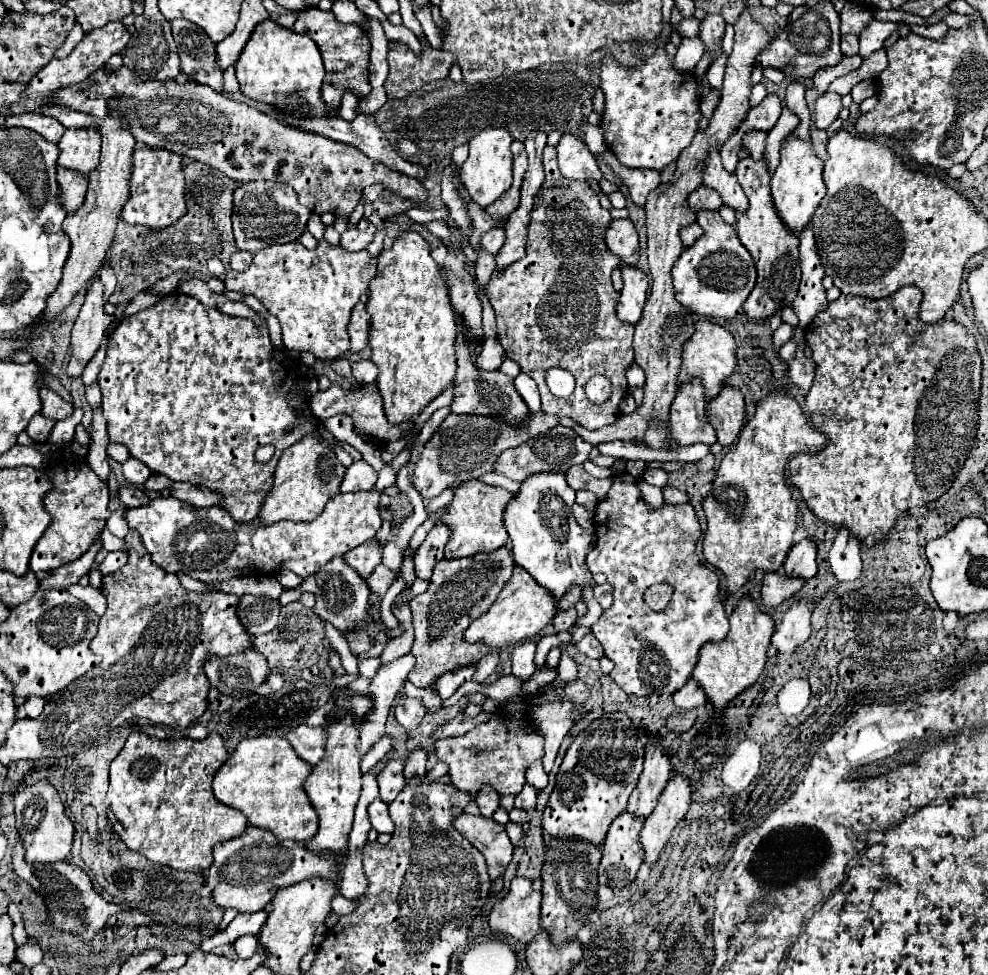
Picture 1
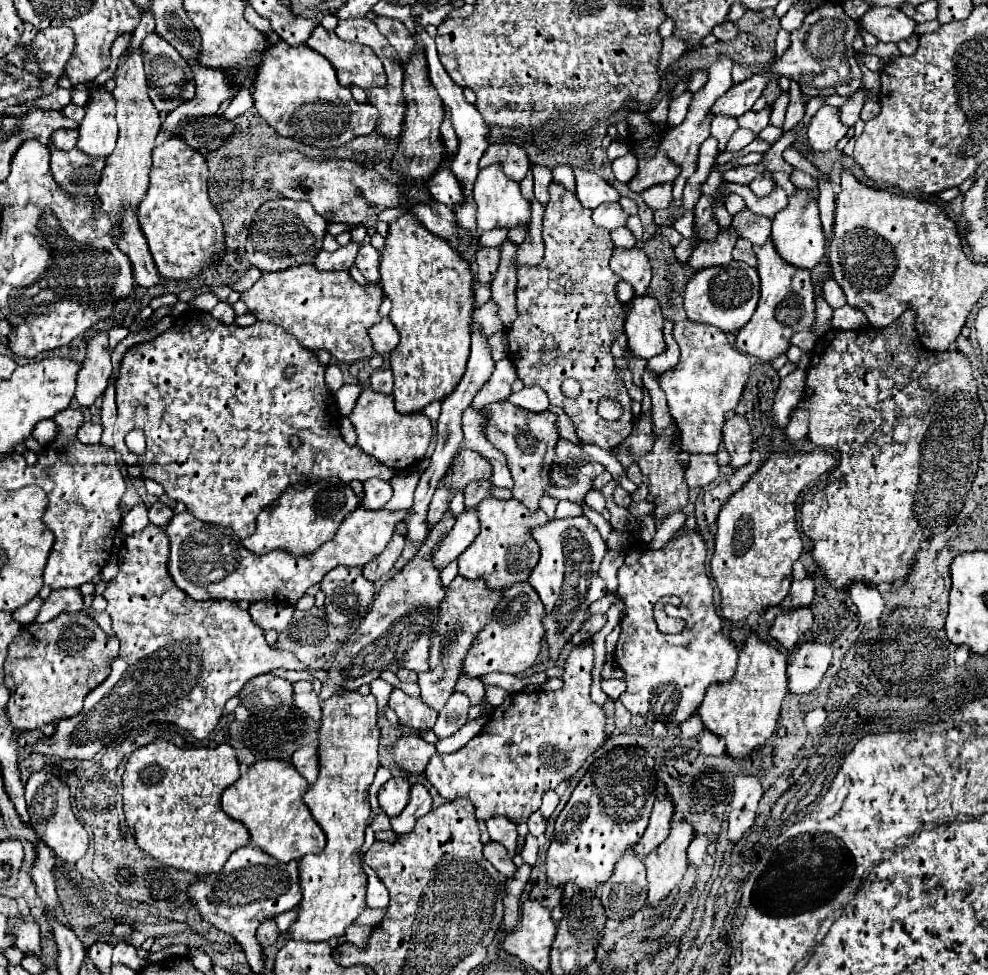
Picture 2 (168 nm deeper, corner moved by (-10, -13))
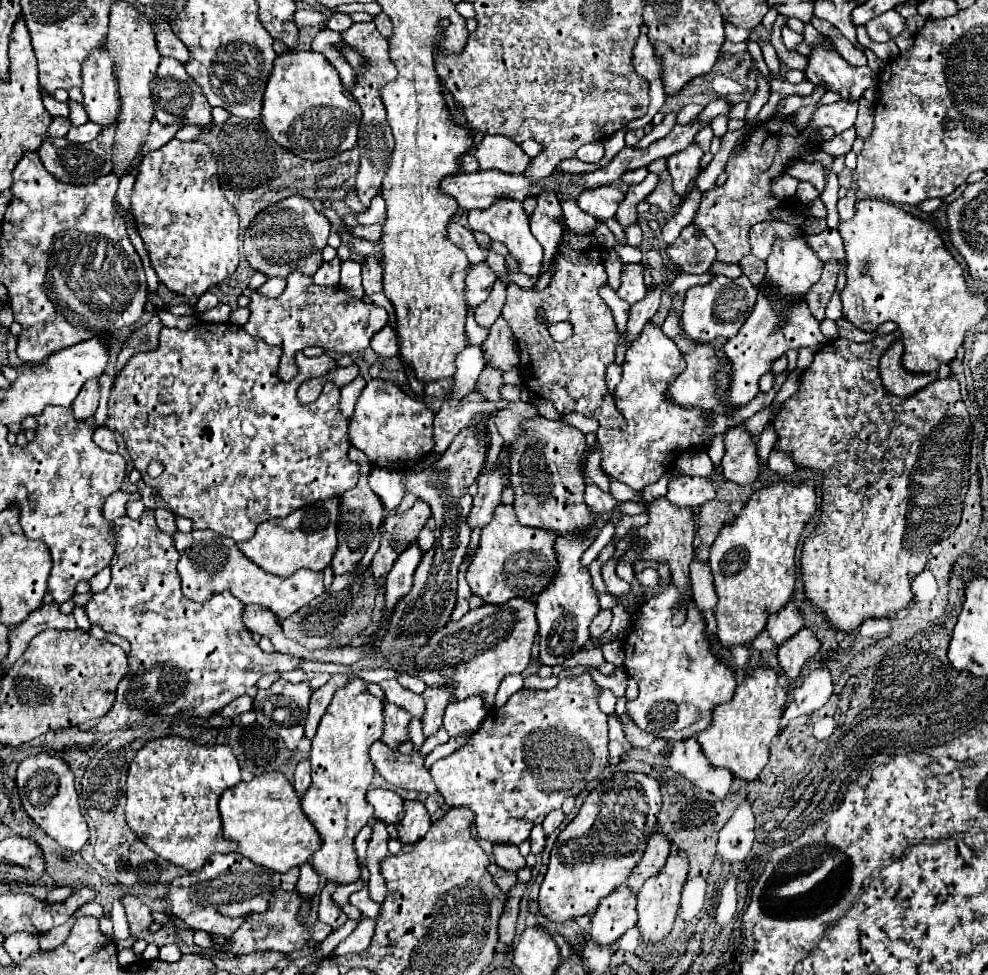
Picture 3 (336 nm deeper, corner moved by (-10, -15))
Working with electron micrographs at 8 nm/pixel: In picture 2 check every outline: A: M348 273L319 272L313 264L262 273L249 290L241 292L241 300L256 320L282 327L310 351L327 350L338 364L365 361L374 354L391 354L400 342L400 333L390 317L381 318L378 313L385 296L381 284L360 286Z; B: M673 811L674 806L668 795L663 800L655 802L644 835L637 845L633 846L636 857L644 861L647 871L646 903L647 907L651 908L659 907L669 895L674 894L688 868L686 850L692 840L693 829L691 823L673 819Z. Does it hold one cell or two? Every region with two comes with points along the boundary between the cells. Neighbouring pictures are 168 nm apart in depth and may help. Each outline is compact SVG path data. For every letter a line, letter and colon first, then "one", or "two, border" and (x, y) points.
A: two, border (381, 318), (368, 331), (372, 349), (375, 353)
B: two, border (673, 819), (670, 823), (669, 834), (644, 860)

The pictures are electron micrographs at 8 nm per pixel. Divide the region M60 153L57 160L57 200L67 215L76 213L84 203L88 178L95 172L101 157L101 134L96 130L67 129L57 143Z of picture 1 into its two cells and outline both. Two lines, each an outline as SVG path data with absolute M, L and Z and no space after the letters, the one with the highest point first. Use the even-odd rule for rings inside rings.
M67 129L57 144L60 148L57 168L84 177L95 172L101 157L101 134L96 130Z
M57 168L57 184L59 205L67 215L76 213L86 198L88 178L64 168Z

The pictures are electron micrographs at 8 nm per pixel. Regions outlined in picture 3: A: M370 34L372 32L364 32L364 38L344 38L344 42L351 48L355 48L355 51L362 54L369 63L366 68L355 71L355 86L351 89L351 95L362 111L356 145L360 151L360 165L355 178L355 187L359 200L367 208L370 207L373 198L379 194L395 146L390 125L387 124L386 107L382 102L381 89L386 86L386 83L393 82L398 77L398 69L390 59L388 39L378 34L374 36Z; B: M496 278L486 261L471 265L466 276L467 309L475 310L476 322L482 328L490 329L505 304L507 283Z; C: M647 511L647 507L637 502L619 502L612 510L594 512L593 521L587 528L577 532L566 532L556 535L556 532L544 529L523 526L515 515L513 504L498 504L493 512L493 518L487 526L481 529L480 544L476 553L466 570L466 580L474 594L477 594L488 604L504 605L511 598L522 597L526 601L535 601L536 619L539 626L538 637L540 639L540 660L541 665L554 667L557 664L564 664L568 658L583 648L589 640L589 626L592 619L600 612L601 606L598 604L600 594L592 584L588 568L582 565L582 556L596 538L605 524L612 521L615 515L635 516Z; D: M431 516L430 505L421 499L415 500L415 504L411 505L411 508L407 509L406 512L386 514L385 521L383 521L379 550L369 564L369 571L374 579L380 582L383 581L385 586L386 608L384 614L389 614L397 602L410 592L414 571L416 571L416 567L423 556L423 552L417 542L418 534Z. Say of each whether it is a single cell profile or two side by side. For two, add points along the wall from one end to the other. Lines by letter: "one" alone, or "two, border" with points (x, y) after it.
A: one
B: two, border (496, 279), (487, 297), (474, 309)
C: two, border (557, 535), (553, 542), (553, 549), (556, 554), (556, 569), (549, 584), (535, 600)
D: two, border (416, 541), (412, 542), (397, 556), (383, 580)

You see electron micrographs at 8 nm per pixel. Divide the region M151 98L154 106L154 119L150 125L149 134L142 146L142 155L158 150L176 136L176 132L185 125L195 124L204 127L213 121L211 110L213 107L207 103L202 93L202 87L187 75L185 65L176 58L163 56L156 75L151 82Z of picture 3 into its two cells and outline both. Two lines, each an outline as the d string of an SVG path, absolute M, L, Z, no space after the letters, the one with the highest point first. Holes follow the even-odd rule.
M163 56L156 75L151 82L151 98L154 106L154 119L159 124L170 125L185 123L204 127L213 121L211 110L213 107L207 103L202 93L202 87L187 75L185 65L176 58Z
M152 119L149 134L142 146L142 155L153 152L153 150L158 150L158 148L161 148L161 146L164 146L164 144L173 140L174 136L176 136L176 132L181 128L184 128L184 126L185 123L162 125L159 124L156 119Z

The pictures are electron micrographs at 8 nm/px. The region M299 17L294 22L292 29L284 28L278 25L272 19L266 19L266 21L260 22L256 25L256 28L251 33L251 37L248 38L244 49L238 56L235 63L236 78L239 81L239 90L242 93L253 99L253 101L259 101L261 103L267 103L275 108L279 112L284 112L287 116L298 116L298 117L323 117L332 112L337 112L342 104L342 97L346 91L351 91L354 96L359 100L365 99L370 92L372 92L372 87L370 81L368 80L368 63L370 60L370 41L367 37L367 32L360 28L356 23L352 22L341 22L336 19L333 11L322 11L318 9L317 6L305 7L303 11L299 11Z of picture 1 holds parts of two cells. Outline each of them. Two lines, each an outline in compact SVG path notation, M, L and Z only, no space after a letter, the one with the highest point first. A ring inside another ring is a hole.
M317 6L305 7L298 14L292 29L295 33L308 35L314 40L322 56L325 77L321 87L321 99L326 107L337 112L346 91L351 91L359 100L365 99L372 92L368 80L371 46L367 32L356 23L338 21L333 11L322 11Z
M272 19L256 25L238 56L235 72L239 90L246 97L267 103L287 116L323 117L332 113L321 99L325 67L316 42L308 35L278 25Z

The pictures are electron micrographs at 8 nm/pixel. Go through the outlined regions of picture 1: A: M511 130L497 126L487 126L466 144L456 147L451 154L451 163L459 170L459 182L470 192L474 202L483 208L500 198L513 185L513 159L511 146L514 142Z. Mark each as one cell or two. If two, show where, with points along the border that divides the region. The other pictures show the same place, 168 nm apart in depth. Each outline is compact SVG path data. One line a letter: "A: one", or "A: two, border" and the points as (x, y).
A: two, border (467, 143), (469, 148), (467, 156), (458, 168)

